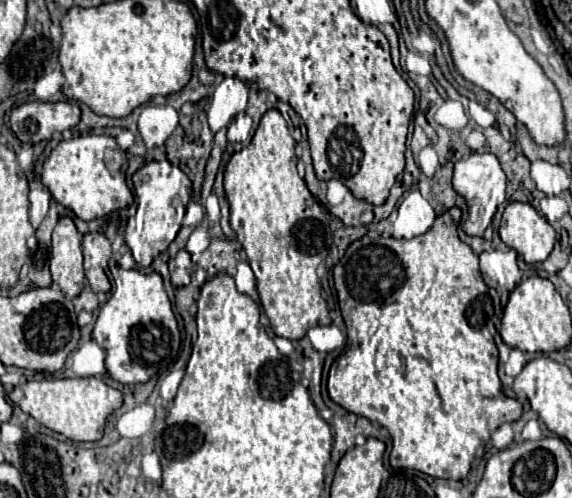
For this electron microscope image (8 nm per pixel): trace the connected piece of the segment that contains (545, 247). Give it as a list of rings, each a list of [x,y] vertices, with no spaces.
[[[512,201],[502,215],[500,223],[502,241],[516,249],[526,263],[544,261],[556,243],[552,225],[528,203]]]

